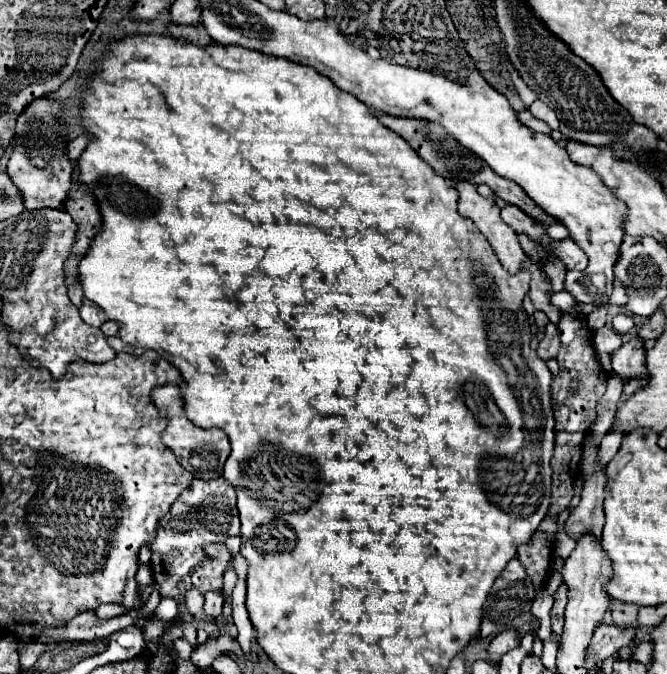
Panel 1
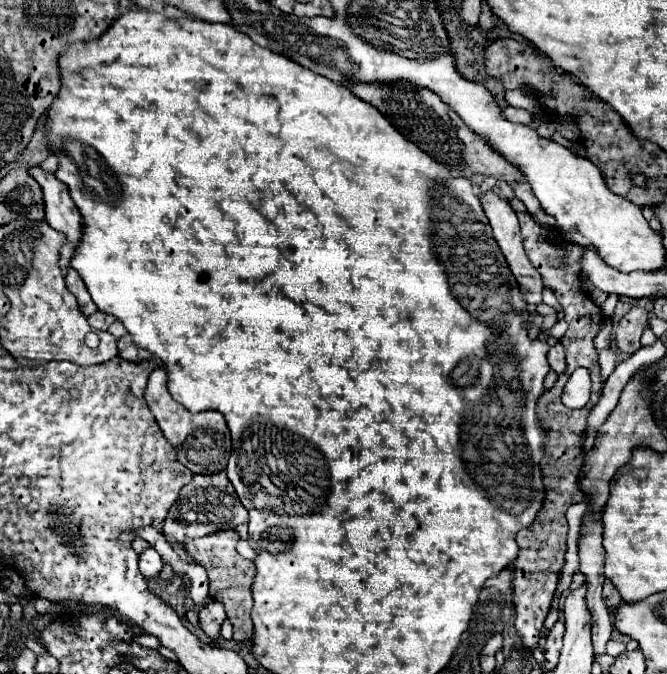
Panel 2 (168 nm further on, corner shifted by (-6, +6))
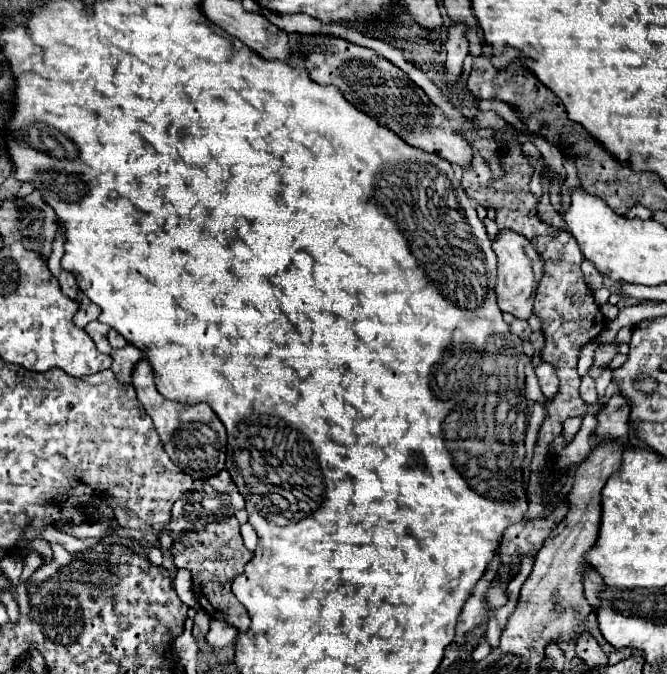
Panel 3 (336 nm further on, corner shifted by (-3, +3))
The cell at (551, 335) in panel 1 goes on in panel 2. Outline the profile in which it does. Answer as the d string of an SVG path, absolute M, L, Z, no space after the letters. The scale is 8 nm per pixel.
M559 341L549 349L549 365L557 375L561 375L565 371L565 349Z

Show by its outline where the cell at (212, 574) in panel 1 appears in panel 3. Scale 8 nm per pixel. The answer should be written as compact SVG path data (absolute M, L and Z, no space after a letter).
M232 516L228 522L210 522L200 532L188 532L188 536L182 536L172 544L170 552L174 554L176 568L190 570L194 594L204 612L216 620L232 624L238 632L246 632L250 626L248 612L230 590L232 580L244 572L246 562L252 558L252 552L242 544L238 520Z

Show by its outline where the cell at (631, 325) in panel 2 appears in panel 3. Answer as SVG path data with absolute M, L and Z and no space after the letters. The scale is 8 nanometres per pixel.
M618 342L614 344L600 344L596 348L596 356L594 356L594 366L592 366L592 376L596 376L596 370L598 368L608 368L608 364L612 362L612 358L618 354Z

